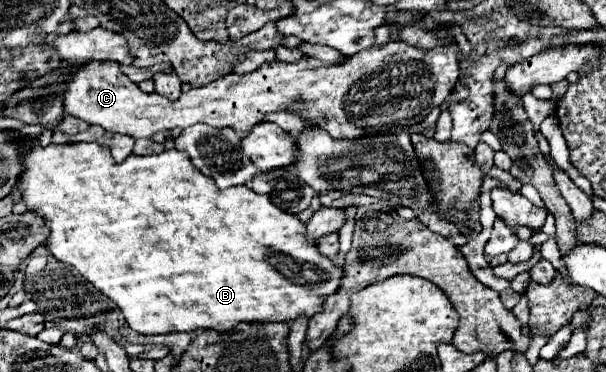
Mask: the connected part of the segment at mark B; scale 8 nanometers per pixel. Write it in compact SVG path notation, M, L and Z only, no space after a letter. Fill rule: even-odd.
M38 139L24 143L24 173L18 181L20 195L26 201L28 209L40 213L40 217L46 219L46 225L52 229L48 237L48 251L62 263L72 265L84 275L98 291L102 291L106 297L110 297L116 307L126 315L128 325L142 333L142 335L160 335L160 333L172 333L172 331L196 331L196 329L212 329L216 333L228 333L238 323L270 323L270 321L282 321L290 323L298 317L310 319L314 313L322 309L324 297L332 295L340 289L340 279L344 275L342 267L334 265L332 259L324 257L316 241L306 237L306 225L290 213L284 213L276 205L272 205L270 197L258 195L248 187L228 187L218 189L212 177L202 175L188 159L188 153L184 151L164 151L160 155L148 155L138 157L130 155L126 161L116 163L110 157L110 151L106 147L100 147L98 143L66 143L66 145L48 145L40 147Z

